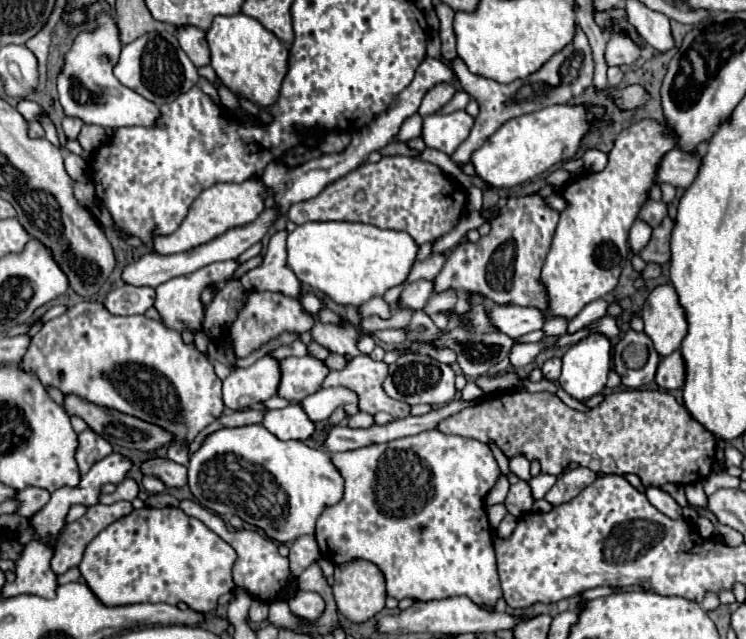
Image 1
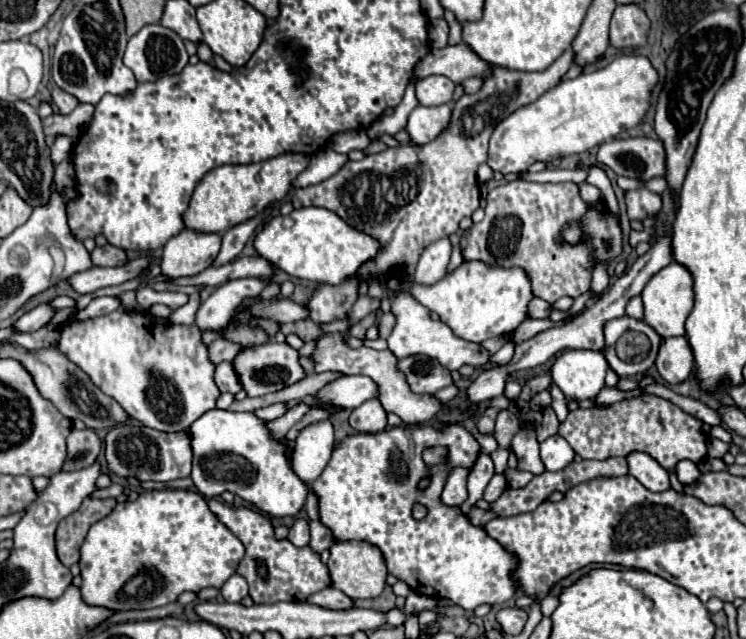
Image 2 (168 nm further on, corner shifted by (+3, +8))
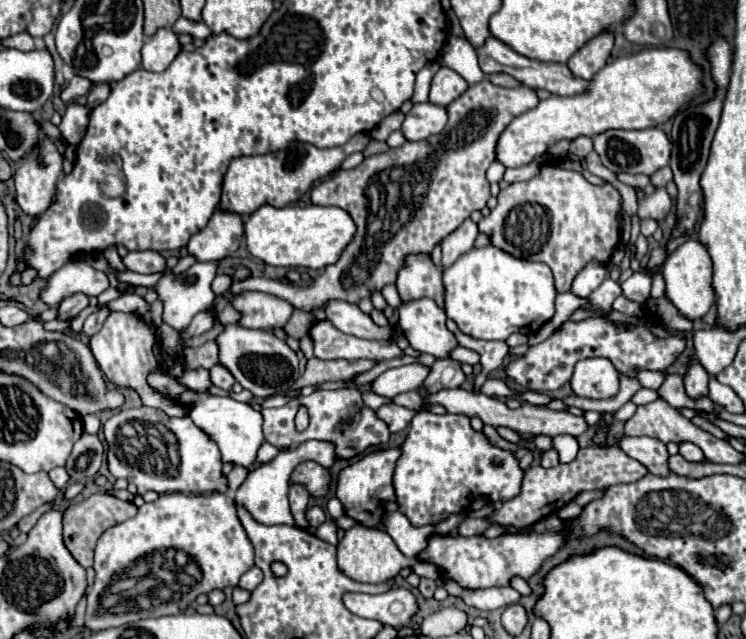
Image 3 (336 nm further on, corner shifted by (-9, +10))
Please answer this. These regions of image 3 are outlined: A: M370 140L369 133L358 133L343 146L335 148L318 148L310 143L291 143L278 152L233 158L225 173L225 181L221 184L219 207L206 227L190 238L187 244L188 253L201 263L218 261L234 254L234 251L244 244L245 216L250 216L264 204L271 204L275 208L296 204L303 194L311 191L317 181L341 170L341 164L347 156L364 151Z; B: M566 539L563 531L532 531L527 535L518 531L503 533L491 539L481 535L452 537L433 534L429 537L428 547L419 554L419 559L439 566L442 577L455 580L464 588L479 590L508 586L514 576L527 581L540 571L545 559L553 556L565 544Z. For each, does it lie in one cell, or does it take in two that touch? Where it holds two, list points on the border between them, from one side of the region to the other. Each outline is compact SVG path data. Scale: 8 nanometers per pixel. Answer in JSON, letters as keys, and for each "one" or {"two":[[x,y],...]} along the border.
{"A":{"two":[[218,207],[238,213],[243,218]]},"B":"one"}

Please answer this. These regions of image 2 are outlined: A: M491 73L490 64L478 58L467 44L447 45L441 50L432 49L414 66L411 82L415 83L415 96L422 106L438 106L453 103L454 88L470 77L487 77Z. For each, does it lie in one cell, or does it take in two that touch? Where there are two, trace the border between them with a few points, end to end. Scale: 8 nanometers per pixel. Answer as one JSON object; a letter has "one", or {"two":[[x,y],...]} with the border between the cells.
{"A":{"two":[[415,83],[427,75],[440,74],[448,77],[456,85]]}}

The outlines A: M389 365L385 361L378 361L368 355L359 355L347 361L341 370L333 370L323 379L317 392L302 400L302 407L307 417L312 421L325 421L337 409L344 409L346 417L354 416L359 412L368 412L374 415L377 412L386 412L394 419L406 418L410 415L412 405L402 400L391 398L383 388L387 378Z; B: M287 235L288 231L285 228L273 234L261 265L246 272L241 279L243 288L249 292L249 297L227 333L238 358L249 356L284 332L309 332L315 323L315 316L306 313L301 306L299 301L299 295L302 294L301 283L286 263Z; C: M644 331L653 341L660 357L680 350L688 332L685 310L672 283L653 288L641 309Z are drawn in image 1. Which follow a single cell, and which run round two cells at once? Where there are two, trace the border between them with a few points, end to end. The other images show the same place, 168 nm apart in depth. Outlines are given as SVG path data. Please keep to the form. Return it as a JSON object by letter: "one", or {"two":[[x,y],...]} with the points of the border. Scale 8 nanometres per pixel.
{"A":{"two":[[320,389],[334,385],[344,385],[358,396],[358,409],[360,411]]},"B":{"two":[[249,292],[267,290],[298,297]]},"C":"one"}

